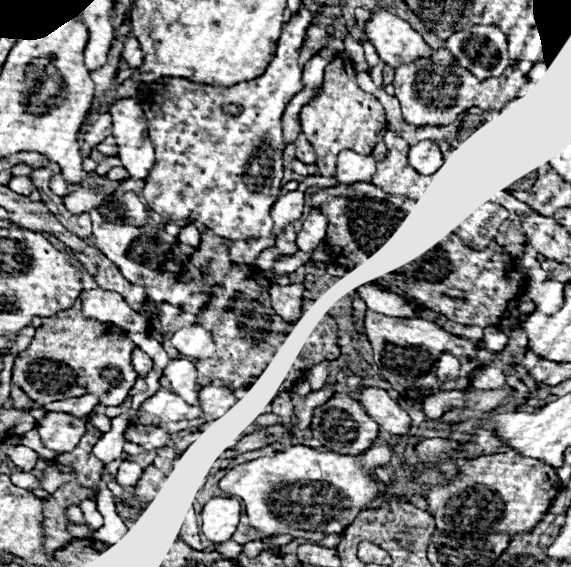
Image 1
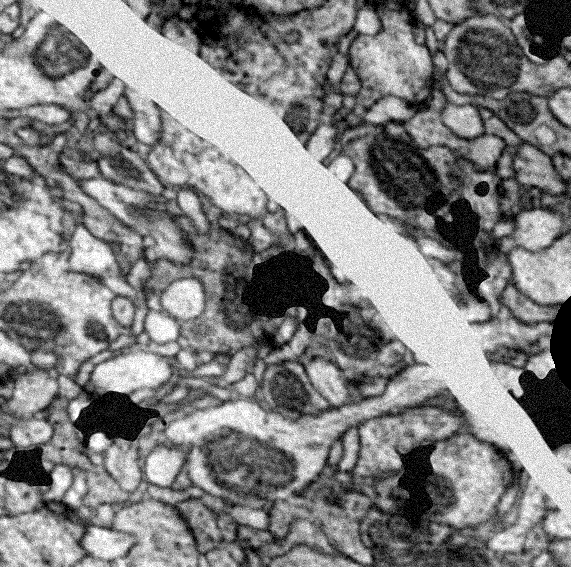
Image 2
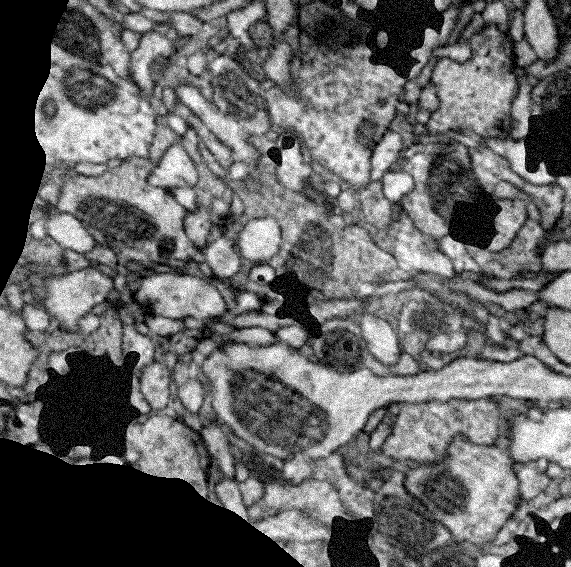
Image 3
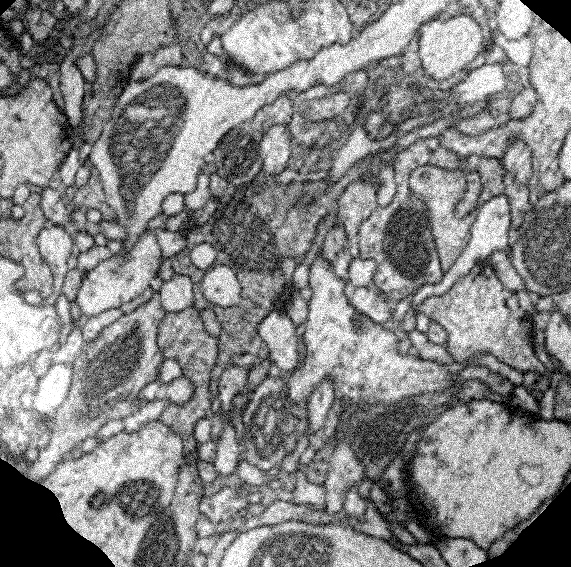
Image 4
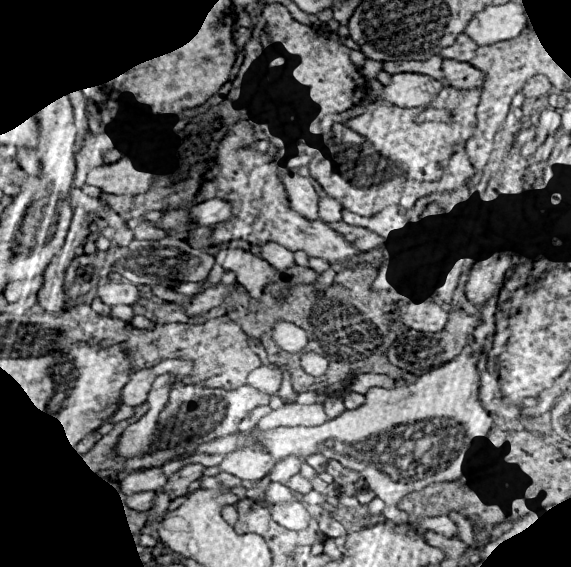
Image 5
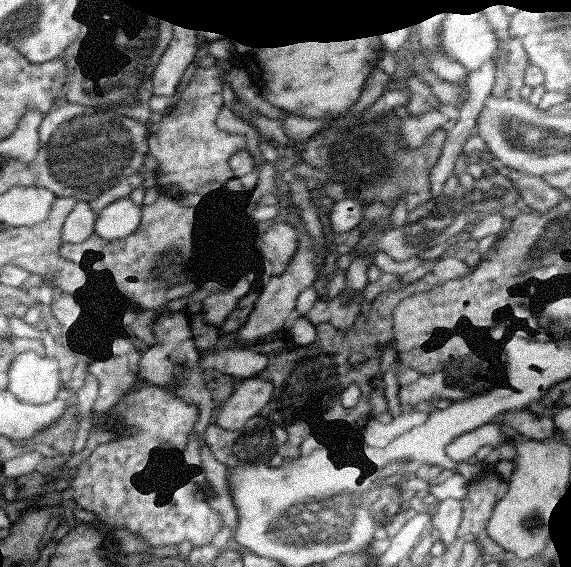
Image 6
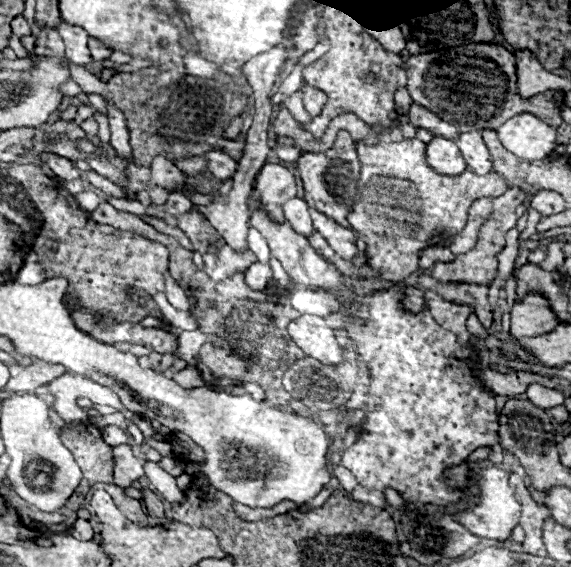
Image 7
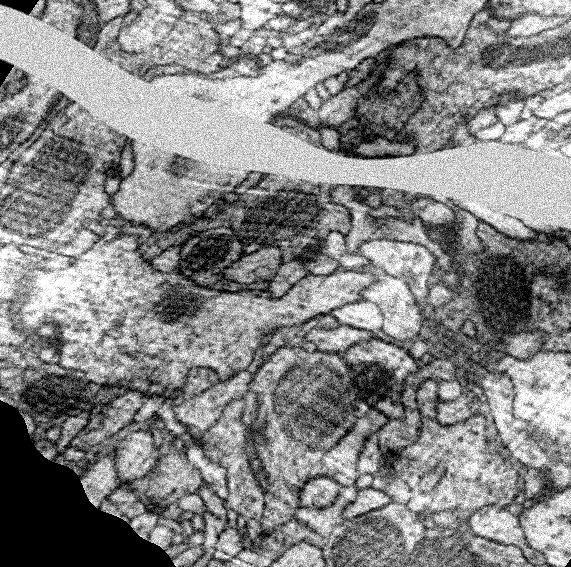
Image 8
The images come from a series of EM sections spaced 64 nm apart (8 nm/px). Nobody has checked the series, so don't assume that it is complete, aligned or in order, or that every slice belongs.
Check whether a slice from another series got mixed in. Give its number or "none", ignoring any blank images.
none

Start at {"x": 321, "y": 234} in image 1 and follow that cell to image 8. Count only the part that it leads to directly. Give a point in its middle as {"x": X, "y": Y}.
{"x": 365, "y": 315}

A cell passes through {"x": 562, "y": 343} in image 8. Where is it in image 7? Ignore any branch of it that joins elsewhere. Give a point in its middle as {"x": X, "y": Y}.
{"x": 103, "y": 0}

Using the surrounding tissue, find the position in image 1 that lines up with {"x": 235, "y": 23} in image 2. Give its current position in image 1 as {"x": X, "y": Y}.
{"x": 179, "y": 96}

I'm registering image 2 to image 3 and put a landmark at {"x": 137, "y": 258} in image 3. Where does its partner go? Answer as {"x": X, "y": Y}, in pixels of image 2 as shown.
{"x": 71, "y": 352}

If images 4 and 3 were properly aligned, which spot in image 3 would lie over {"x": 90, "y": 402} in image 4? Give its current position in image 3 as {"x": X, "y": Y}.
{"x": 92, "y": 200}

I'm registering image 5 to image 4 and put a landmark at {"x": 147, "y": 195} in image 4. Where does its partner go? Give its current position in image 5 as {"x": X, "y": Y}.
{"x": 358, "y": 432}

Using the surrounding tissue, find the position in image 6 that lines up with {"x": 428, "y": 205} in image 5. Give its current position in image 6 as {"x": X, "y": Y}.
{"x": 171, "y": 322}

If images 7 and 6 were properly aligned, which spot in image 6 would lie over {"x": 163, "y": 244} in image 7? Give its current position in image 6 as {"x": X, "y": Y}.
{"x": 397, "y": 298}

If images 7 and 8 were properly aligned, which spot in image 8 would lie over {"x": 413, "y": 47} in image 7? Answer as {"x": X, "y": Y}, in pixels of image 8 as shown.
{"x": 430, "y": 532}

